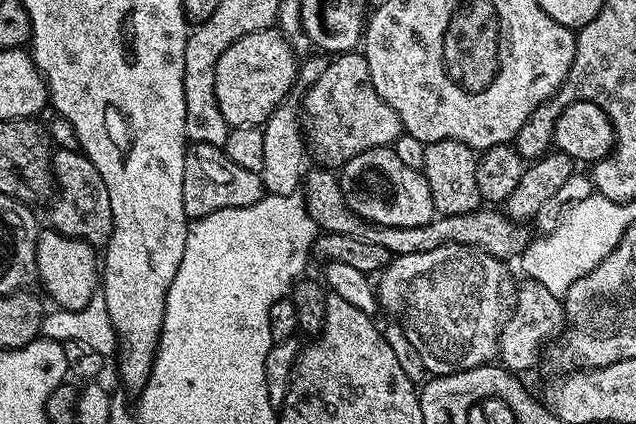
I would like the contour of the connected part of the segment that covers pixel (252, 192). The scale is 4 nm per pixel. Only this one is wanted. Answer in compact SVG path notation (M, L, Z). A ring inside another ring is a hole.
M191 142L185 153L183 200L187 218L198 220L214 210L250 208L266 193L261 174L228 159L218 145Z

